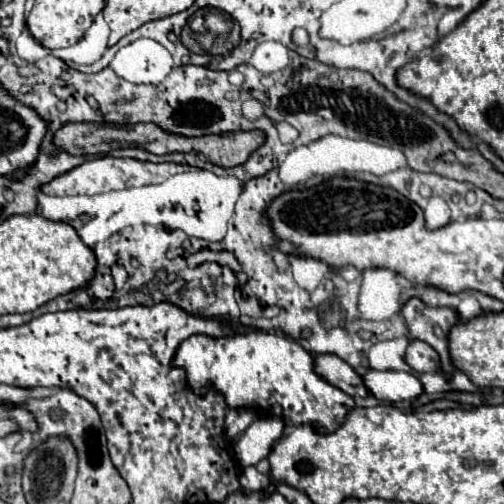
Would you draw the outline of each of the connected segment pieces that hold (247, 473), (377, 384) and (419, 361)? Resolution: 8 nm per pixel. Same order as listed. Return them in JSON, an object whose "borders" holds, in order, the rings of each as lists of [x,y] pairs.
{"borders":[[[[245,467],[243,473],[241,473],[241,477],[239,477],[239,483],[241,483],[241,491],[243,491],[245,495],[249,495],[249,493],[255,493],[255,491],[263,489],[265,485],[269,485],[269,483],[273,483],[273,481],[271,481],[269,475],[257,473],[255,467]]],[[[369,369],[363,381],[373,397],[379,401],[411,401],[423,393],[423,385],[417,375],[403,371],[375,371]]],[[[423,341],[409,343],[407,353],[405,353],[405,361],[417,373],[437,373],[441,367],[437,351]]]]}

